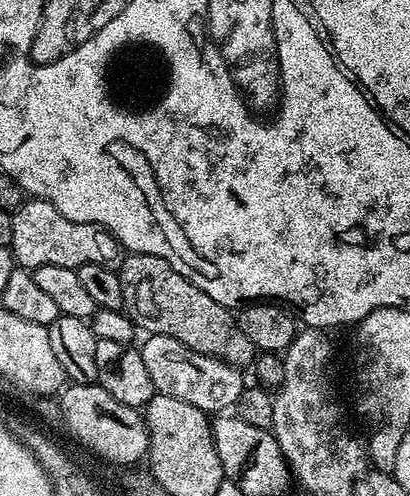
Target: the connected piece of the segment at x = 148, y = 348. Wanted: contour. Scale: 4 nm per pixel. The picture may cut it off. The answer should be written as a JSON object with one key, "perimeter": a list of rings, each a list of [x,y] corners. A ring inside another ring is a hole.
{"perimeter":[[[149,335],[147,339],[145,344],[139,345],[139,350],[142,362],[150,373],[153,389],[159,395],[190,402],[190,406],[198,406],[198,410],[209,414],[224,414],[235,409],[238,398],[246,387],[245,373],[241,369],[219,356],[190,350],[190,346],[178,342],[178,338]]]}

